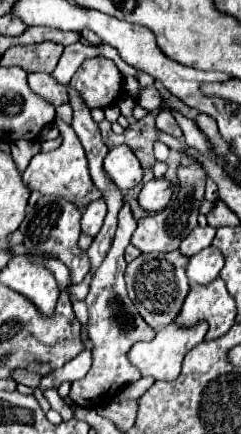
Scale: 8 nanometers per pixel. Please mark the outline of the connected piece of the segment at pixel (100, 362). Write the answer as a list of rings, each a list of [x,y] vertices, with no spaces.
[[[123,199],[123,207],[119,209],[117,219],[119,219],[119,225],[115,231],[113,245],[111,245],[105,261],[101,263],[101,267],[93,273],[93,279],[89,285],[89,295],[85,297],[85,303],[89,307],[87,333],[95,347],[93,347],[93,365],[91,365],[89,373],[83,379],[75,381],[69,391],[69,397],[79,407],[99,407],[101,403],[109,403],[109,401],[113,401],[115,393],[121,387],[137,381],[141,377],[141,373],[137,367],[131,365],[127,353],[137,341],[151,341],[155,337],[155,331],[149,325],[145,325],[145,321],[139,317],[135,305],[131,303],[131,299],[127,297],[127,291],[125,291],[123,273],[125,273],[127,263],[123,259],[123,253],[131,241],[135,227],[137,227],[137,221],[133,219],[133,213],[125,199]]]

